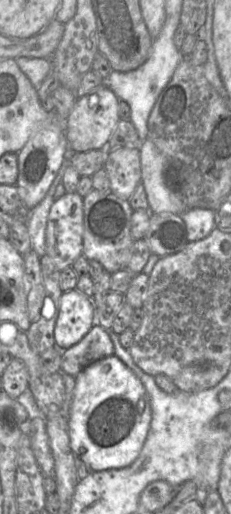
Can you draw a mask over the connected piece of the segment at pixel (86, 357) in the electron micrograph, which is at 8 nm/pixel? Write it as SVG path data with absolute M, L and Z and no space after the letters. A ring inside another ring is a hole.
M94 324L85 337L62 352L61 372L76 377L92 363L114 355L109 330Z

